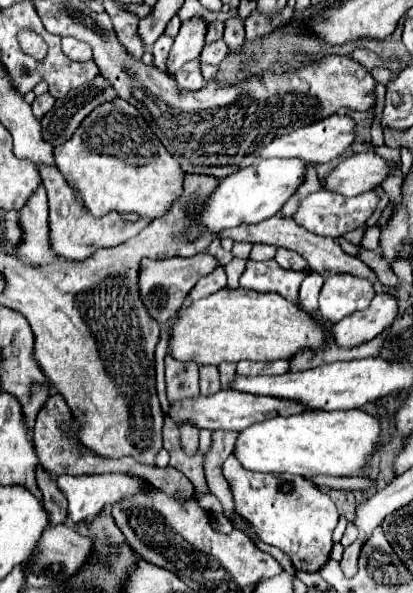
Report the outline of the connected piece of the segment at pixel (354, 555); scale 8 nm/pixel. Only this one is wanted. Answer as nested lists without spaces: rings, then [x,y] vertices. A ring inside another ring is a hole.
[[[356,539],[346,551],[344,551],[344,557],[340,561],[340,567],[344,571],[346,577],[350,575],[356,575],[358,571],[358,555],[360,555],[360,539]]]

